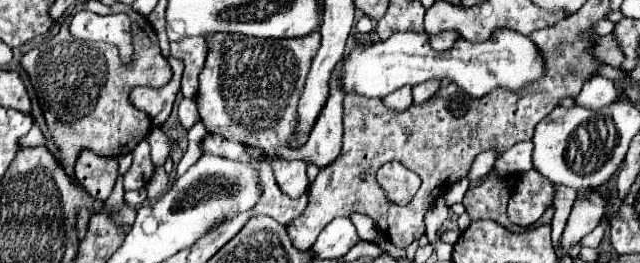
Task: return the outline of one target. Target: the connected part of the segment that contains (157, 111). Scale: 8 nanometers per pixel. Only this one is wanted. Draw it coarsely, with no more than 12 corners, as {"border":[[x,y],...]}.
{"border":[[169,58],[173,78],[163,88],[139,86],[129,98],[157,126],[169,118],[183,62]]}

